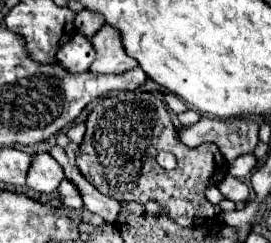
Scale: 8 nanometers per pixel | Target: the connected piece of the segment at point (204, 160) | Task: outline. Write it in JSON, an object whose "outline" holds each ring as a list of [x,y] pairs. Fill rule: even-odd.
{"outline":[[[135,90],[109,94],[99,100],[87,116],[87,132],[79,144],[75,164],[101,194],[119,202],[133,200],[145,204],[147,200],[155,200],[165,206],[167,216],[179,226],[193,226],[195,216],[215,216],[215,206],[207,202],[203,190],[209,184],[219,182],[219,178],[213,178],[219,164],[219,158],[215,158],[217,152],[215,144],[203,144],[197,148],[181,144],[163,100],[149,92]],[[161,150],[175,154],[179,162],[175,170],[163,170],[157,164],[155,156]]]}

